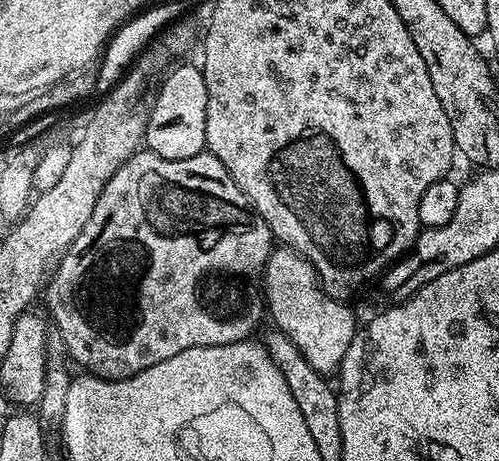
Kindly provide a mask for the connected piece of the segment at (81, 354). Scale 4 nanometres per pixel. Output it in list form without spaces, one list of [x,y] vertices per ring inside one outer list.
[[[140,149],[132,159],[125,161],[125,165],[117,169],[117,173],[113,173],[85,229],[77,233],[77,237],[63,252],[50,276],[47,298],[51,301],[51,315],[55,318],[54,330],[65,341],[68,356],[83,366],[80,368],[105,379],[124,379],[127,372],[166,364],[169,357],[177,357],[177,353],[185,349],[229,345],[250,340],[254,336],[251,334],[258,329],[259,322],[265,319],[263,276],[267,274],[267,263],[271,259],[272,250],[273,236],[269,225],[249,206],[246,195],[235,184],[229,169],[225,169],[218,157],[204,149],[200,155],[193,157],[166,159],[154,155],[149,149]]]

